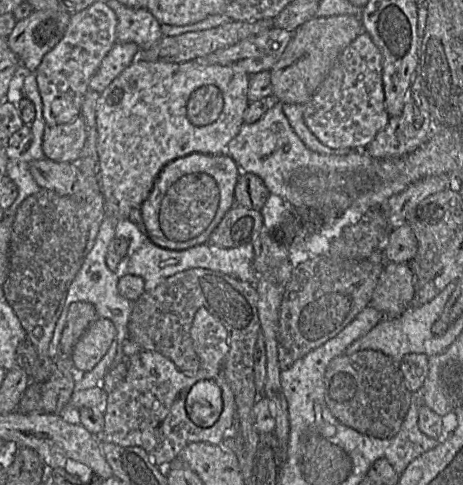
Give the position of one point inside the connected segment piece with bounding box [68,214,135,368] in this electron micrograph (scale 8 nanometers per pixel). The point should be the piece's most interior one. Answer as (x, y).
(95, 283)

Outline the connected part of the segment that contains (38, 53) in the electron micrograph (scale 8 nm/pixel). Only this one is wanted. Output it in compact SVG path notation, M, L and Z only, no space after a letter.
M33 10L30 15L16 24L7 37L7 43L18 57L24 72L35 72L43 56L49 52L63 37L71 15L65 11Z

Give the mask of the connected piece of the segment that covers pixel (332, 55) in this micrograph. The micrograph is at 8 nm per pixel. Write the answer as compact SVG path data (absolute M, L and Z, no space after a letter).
M336 15L313 17L293 31L278 62L270 69L273 96L280 104L305 105L316 93L342 51L362 32L359 17Z

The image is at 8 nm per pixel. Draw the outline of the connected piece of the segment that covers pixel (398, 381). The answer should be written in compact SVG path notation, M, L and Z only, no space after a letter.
M365 349L333 358L324 374L325 402L343 425L377 437L395 435L407 415L412 391L400 369L400 362L381 351Z

